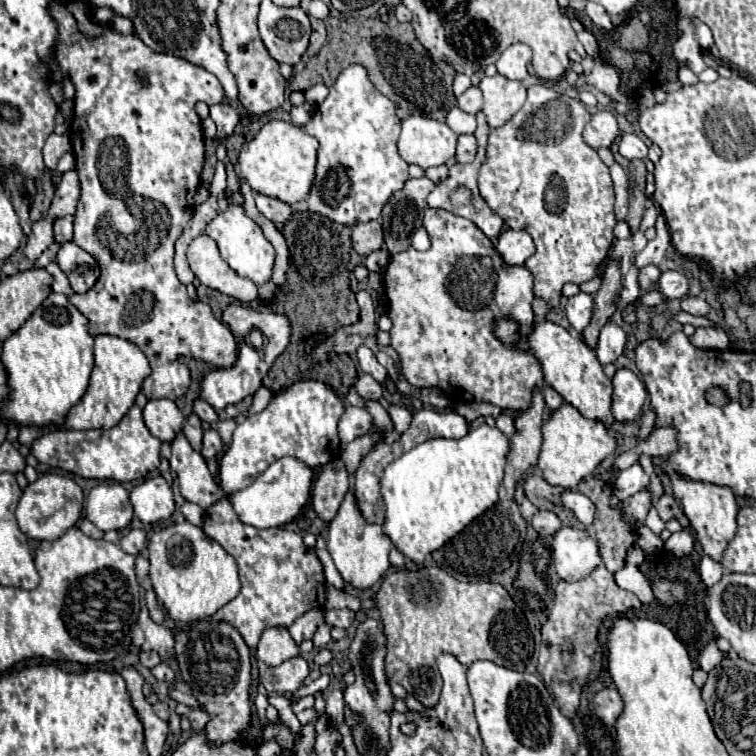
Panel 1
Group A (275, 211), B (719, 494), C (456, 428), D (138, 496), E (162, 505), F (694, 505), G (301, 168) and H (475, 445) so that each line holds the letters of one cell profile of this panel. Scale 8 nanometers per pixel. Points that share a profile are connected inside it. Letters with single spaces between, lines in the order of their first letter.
A
B F
C
D E
G
H

